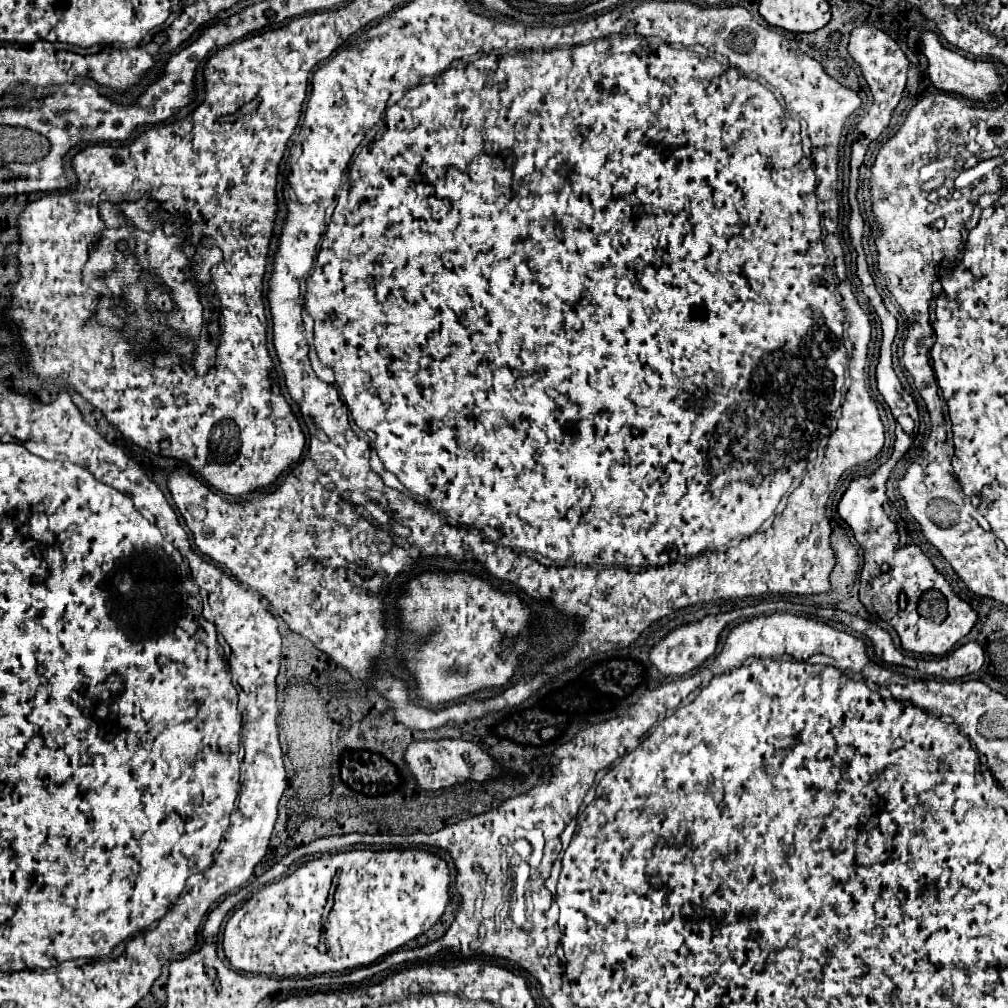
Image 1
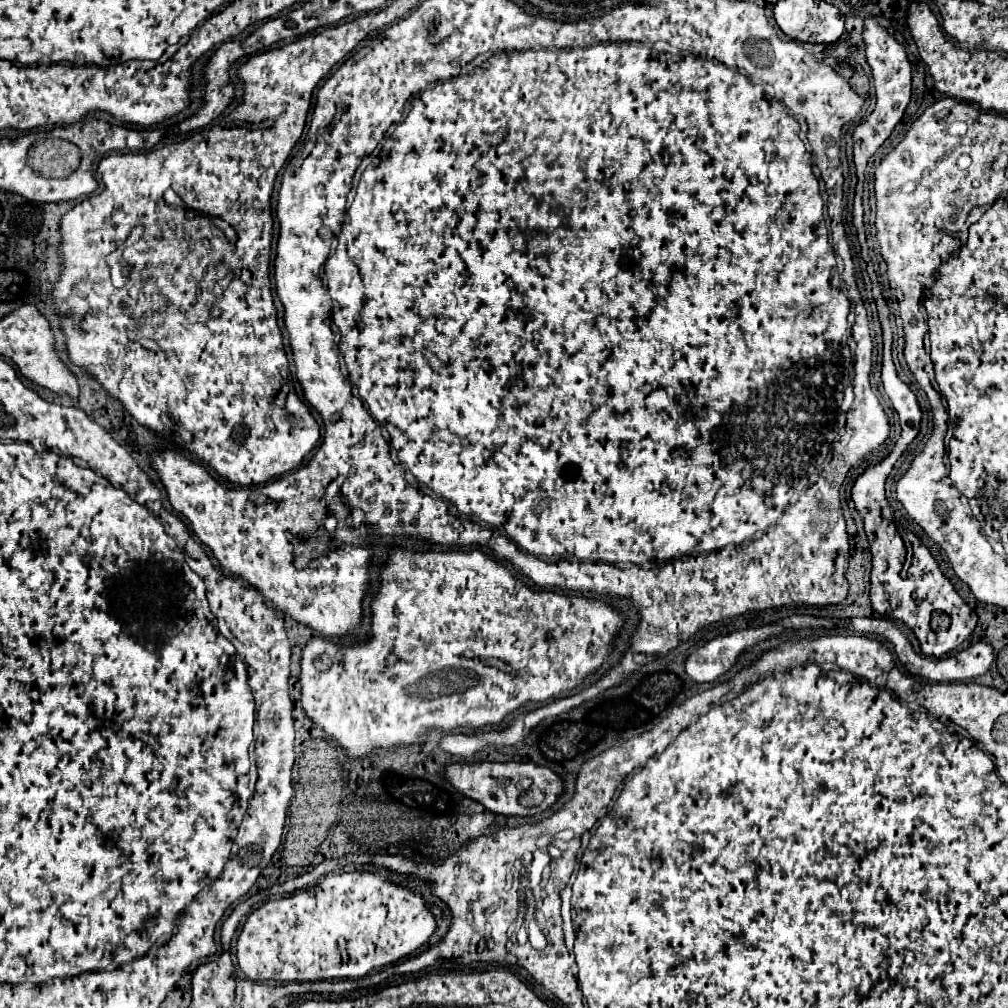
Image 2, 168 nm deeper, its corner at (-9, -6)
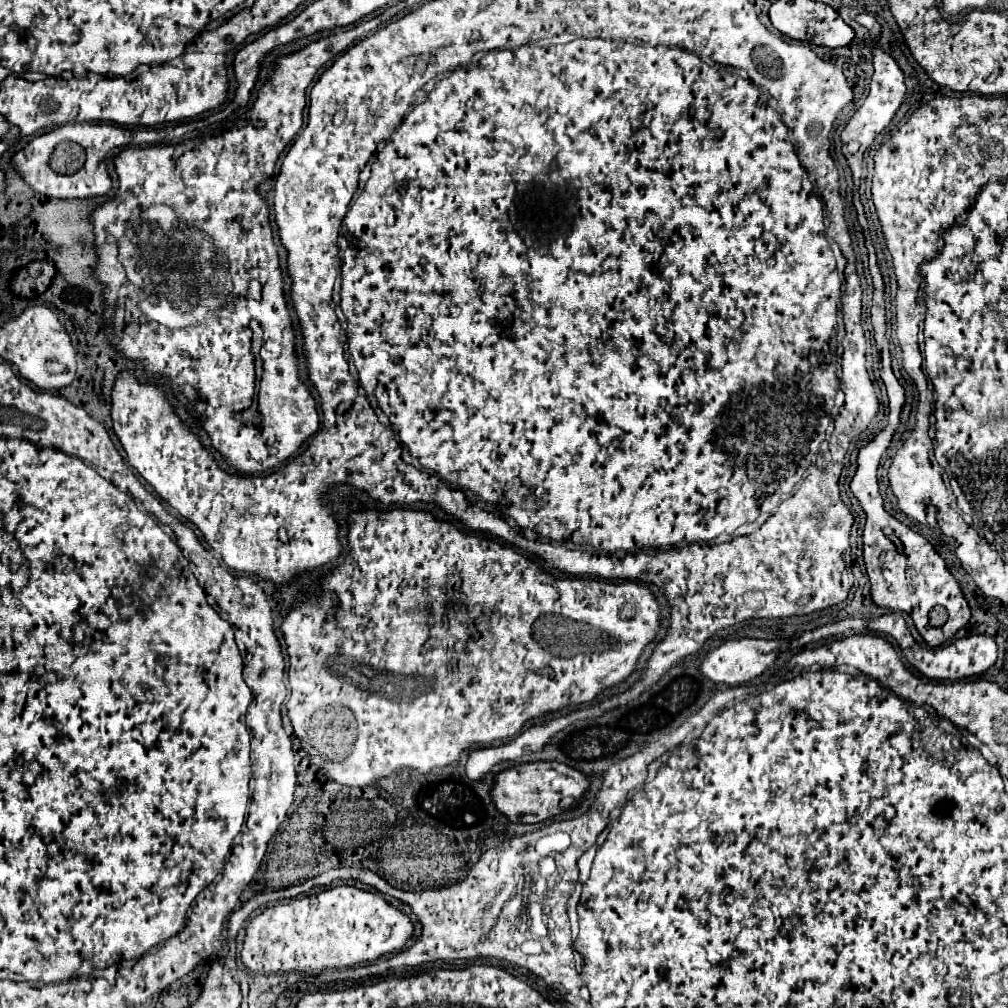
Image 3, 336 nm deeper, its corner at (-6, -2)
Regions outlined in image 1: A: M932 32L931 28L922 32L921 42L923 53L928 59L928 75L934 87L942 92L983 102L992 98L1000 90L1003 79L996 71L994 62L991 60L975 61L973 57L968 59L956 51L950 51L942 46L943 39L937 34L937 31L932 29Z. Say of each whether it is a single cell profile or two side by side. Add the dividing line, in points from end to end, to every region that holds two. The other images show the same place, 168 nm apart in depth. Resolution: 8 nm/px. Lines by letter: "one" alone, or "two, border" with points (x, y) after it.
A: one

